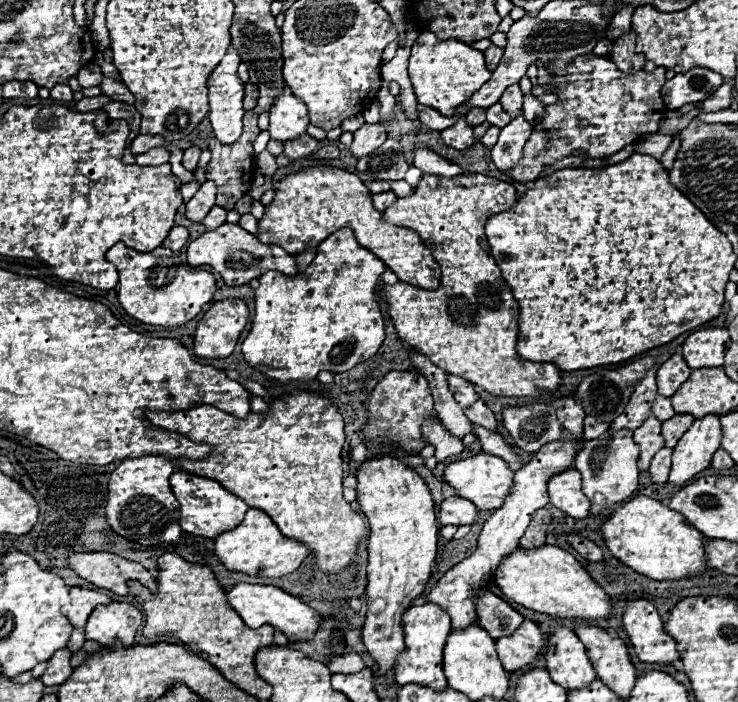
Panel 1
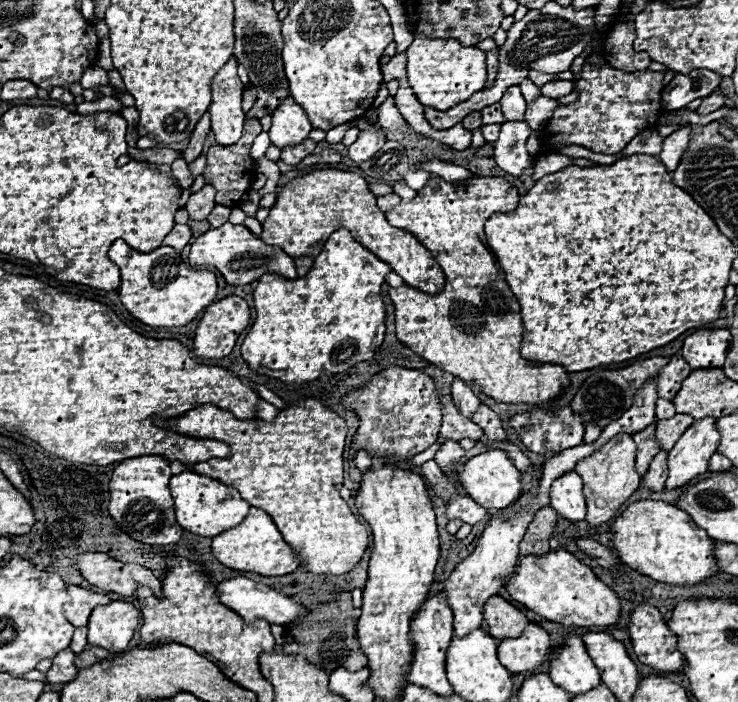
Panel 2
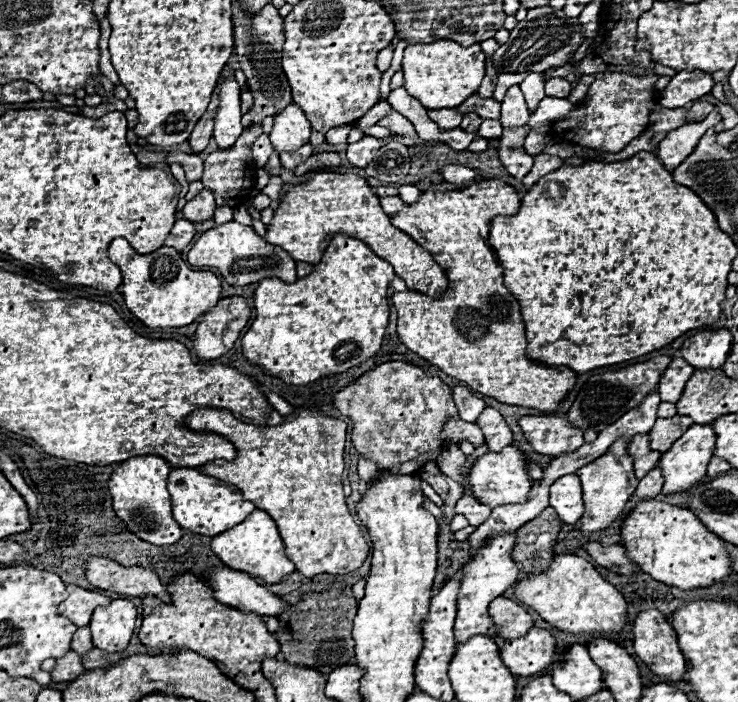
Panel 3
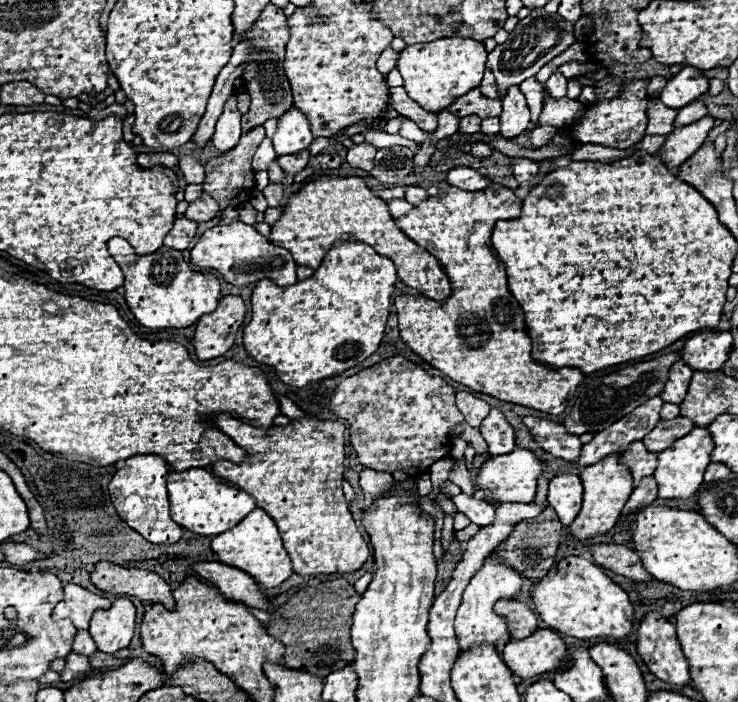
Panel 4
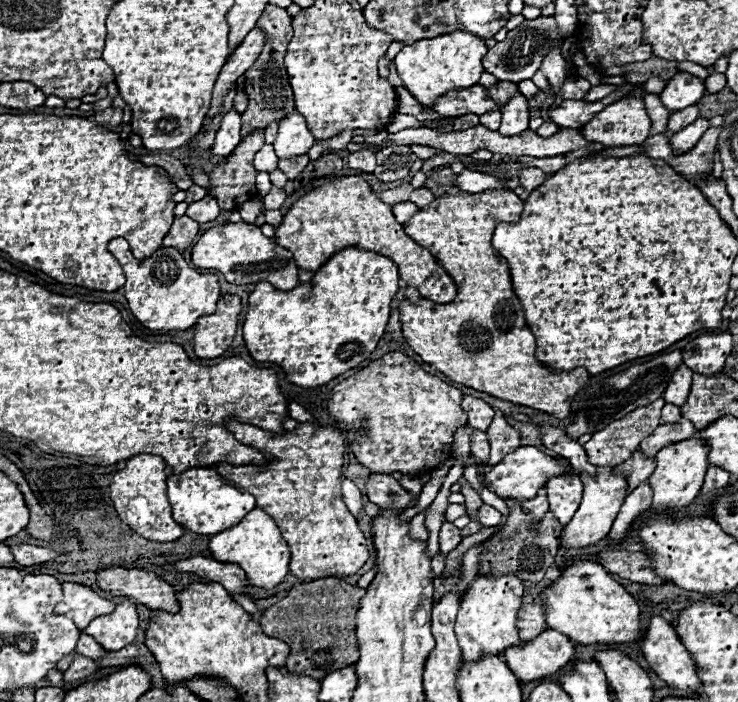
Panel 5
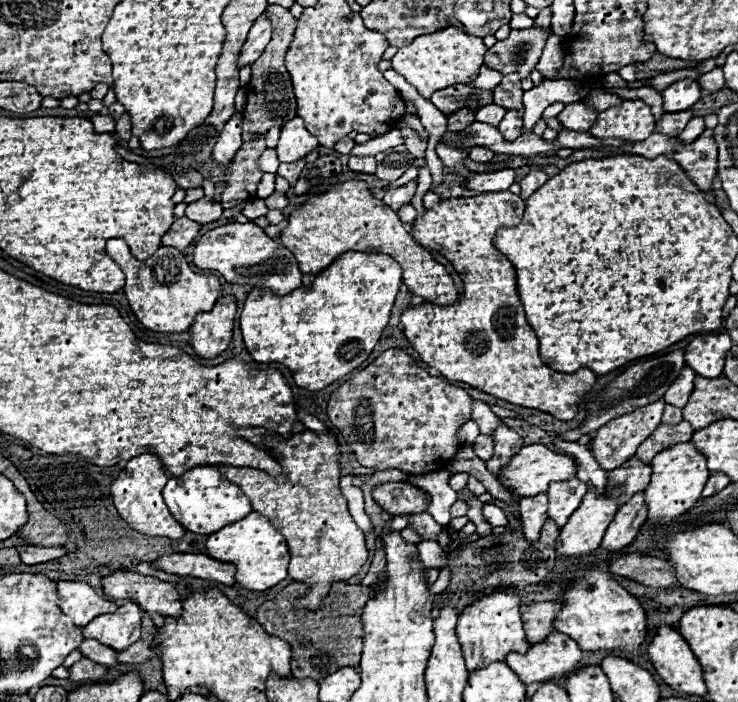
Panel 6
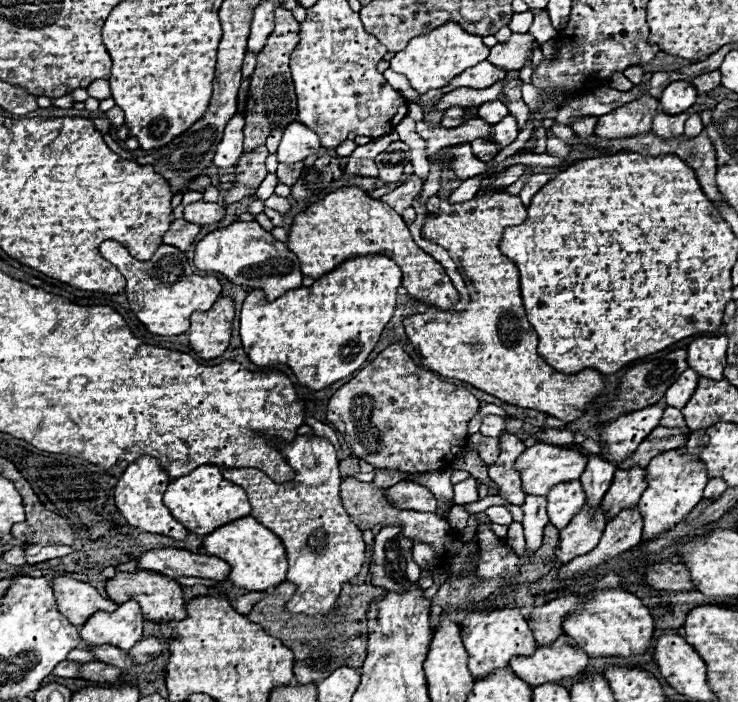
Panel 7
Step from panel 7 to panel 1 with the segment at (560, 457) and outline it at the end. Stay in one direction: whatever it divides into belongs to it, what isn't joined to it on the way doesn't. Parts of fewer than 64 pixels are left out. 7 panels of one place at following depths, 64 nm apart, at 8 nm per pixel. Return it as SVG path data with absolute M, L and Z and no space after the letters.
M476 454L470 458L450 462L442 474L442 482L450 486L456 492L456 496L470 500L480 510L500 508L500 504L504 502L512 486L512 478L514 478L514 472L508 468L508 464L502 458L492 454Z

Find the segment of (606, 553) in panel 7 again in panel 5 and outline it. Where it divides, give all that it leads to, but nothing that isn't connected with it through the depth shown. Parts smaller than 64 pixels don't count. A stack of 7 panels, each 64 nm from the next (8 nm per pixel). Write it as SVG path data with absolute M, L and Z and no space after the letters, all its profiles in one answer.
M640 484L634 492L630 492L626 496L626 502L622 504L616 520L614 520L614 526L610 530L610 538L614 542L622 540L630 528L630 524L644 512L648 512L652 506L652 488L650 484Z

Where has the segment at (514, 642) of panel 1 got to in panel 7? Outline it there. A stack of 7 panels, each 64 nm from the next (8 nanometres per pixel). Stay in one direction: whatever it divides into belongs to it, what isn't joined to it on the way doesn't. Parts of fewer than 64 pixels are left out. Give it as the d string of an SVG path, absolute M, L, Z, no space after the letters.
M560 634L552 644L538 646L534 656L514 656L510 668L530 686L540 686L562 678L582 676L588 668L588 656L570 640L570 636Z

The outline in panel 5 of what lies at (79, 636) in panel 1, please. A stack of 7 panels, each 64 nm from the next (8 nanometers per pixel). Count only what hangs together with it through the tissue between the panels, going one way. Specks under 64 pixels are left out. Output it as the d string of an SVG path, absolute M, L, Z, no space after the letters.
M84 632L80 634L80 640L78 640L78 644L76 644L76 650L74 650L76 654L80 654L80 656L86 656L86 658L92 658L92 660L98 660L100 656L102 656L102 652L104 652L104 648L100 648L98 646L98 642L92 638L92 636L86 636Z

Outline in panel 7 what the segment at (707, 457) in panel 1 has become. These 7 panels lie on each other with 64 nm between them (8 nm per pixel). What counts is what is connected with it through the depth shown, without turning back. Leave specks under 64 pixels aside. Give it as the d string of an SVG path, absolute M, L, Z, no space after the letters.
M680 448L658 454L648 464L646 470L648 470L648 474L646 474L648 488L644 490L638 506L640 506L640 514L644 518L642 536L652 540L658 534L676 526L678 522L682 522L686 518L686 514L692 512L692 508L698 504L698 500L702 500L702 490L708 482L708 476L706 476L706 468L702 468L702 460L694 460L694 456L688 456L688 452L682 452Z

